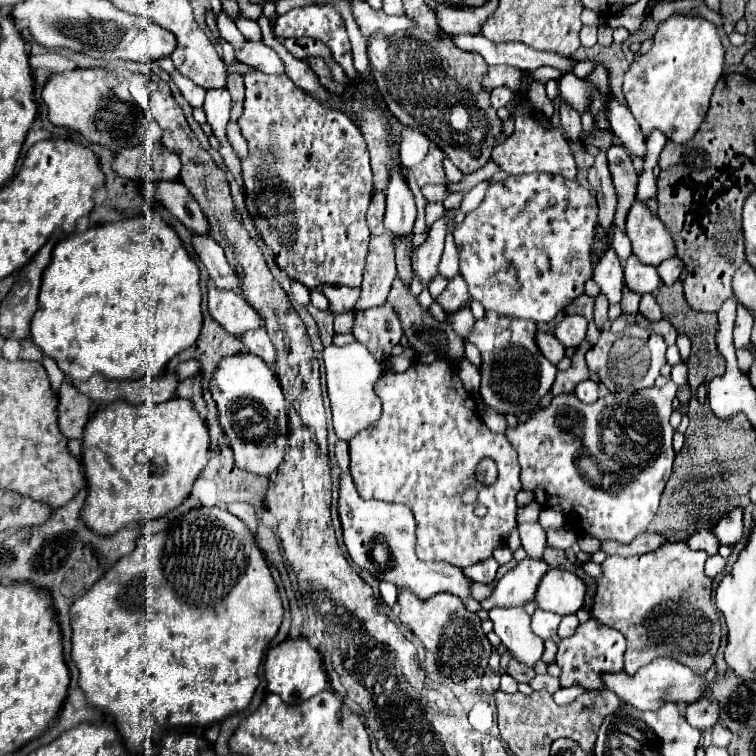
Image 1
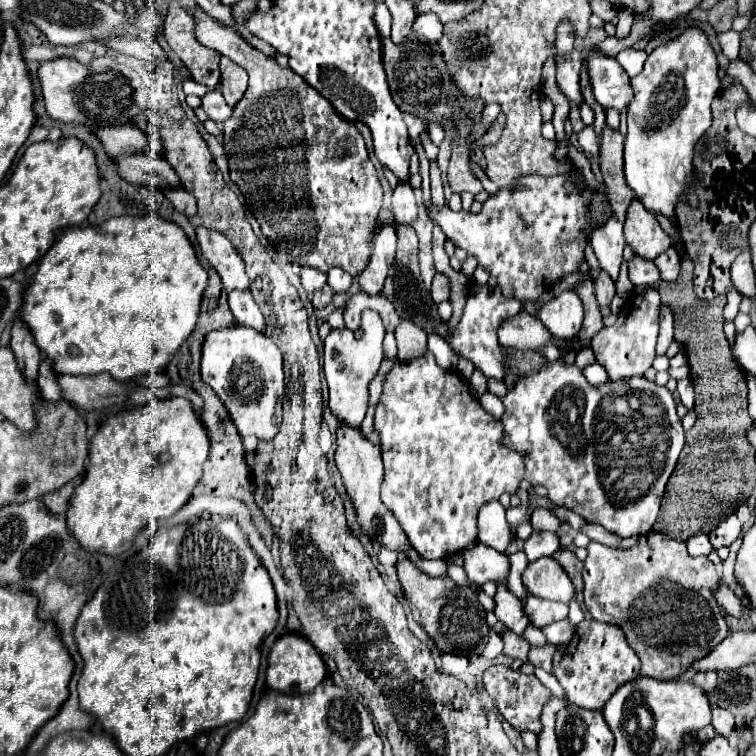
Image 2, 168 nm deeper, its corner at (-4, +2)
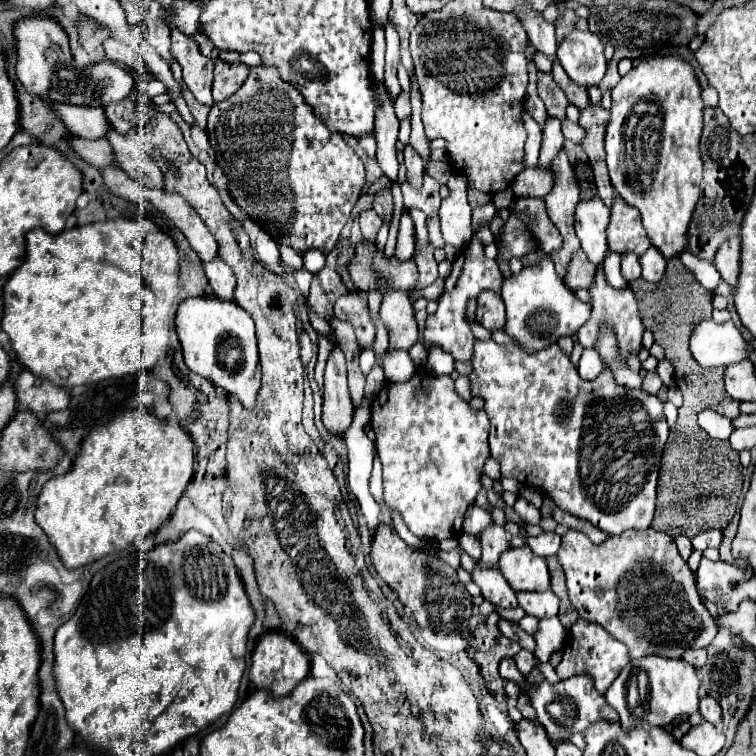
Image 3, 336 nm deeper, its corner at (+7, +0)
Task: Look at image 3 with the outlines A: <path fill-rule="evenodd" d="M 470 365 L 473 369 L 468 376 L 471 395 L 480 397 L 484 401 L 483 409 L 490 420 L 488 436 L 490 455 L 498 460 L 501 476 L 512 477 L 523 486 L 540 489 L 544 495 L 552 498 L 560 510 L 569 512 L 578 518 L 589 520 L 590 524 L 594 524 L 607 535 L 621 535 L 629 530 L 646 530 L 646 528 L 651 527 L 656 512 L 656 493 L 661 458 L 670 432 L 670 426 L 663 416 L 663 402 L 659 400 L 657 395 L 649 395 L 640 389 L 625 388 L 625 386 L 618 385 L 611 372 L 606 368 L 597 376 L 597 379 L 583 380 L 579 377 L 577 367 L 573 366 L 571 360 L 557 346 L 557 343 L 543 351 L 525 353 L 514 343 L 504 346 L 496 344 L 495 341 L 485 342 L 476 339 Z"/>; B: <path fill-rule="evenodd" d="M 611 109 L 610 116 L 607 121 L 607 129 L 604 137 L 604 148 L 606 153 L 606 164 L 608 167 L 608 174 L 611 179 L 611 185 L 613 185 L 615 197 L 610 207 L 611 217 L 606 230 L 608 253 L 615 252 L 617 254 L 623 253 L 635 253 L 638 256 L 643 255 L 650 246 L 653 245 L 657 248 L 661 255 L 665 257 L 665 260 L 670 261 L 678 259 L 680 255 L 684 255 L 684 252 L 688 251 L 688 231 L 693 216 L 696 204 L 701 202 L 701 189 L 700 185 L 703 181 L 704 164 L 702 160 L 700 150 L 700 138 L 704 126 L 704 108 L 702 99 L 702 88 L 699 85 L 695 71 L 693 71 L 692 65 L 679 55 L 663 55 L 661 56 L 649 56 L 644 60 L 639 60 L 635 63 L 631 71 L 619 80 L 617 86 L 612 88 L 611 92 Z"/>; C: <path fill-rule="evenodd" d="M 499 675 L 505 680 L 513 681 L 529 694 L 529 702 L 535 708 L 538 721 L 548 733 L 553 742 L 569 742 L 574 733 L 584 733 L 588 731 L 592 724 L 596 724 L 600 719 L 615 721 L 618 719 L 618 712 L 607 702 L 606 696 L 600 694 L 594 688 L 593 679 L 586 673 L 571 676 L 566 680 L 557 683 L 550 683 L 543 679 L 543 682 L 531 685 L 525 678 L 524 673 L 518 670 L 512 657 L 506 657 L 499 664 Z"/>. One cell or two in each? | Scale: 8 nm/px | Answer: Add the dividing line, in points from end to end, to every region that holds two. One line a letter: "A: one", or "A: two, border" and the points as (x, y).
A: one
B: two, border (615, 195), (617, 194), (638, 211), (646, 236), (652, 244)
C: one

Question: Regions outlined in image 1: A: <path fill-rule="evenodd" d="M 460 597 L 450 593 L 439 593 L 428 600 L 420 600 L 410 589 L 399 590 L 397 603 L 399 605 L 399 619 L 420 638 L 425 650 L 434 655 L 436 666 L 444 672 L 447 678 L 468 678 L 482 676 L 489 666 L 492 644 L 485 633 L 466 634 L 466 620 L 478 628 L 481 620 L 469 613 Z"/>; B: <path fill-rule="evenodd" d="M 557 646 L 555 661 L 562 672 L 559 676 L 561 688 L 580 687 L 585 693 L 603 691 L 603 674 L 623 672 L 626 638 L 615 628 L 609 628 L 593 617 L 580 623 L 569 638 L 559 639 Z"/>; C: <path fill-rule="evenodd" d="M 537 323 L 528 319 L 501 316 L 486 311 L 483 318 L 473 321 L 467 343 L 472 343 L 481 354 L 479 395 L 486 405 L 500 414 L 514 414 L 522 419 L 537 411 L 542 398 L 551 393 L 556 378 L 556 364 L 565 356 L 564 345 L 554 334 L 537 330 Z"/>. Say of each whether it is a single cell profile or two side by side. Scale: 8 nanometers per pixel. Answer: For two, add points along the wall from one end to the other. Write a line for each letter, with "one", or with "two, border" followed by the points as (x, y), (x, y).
A: one
B: one
C: two, border (536, 328), (534, 333), (535, 345), (555, 365)

